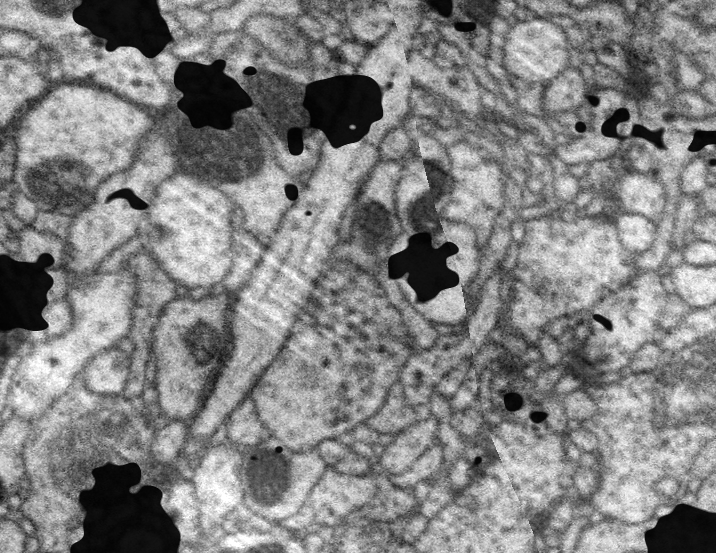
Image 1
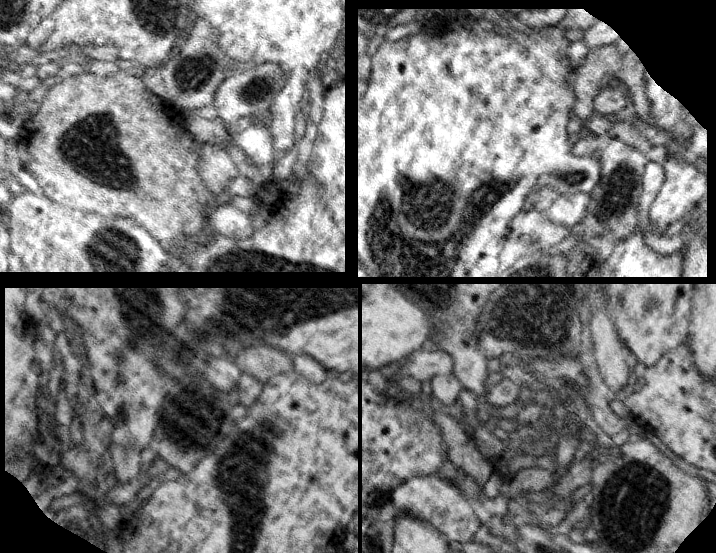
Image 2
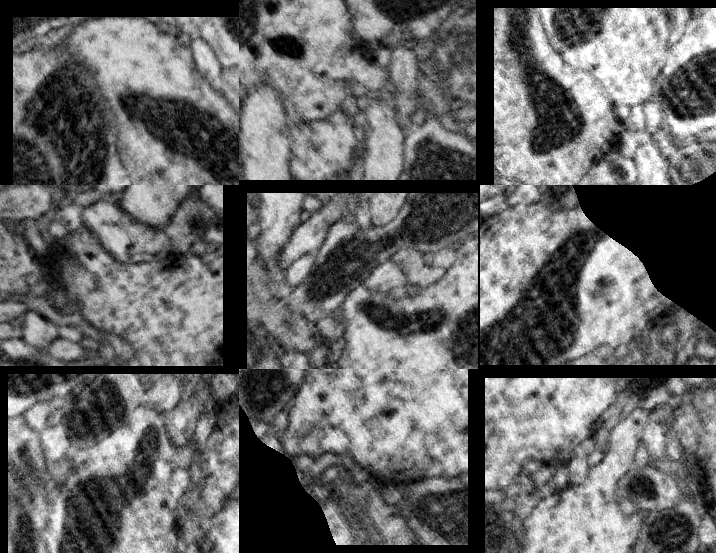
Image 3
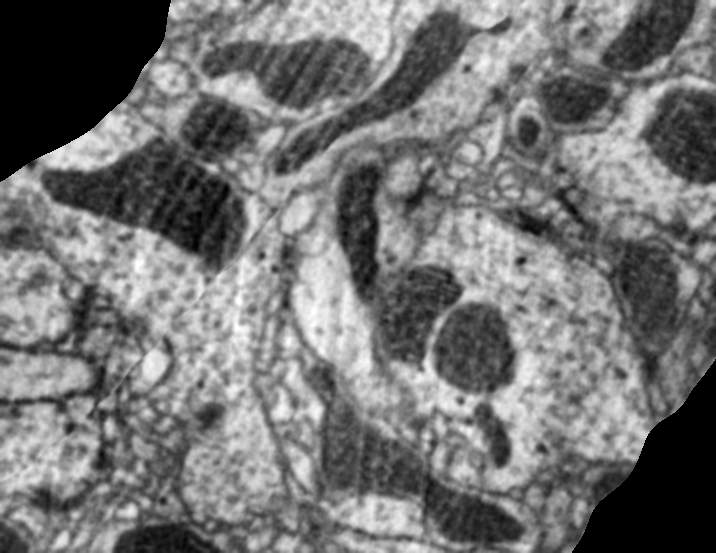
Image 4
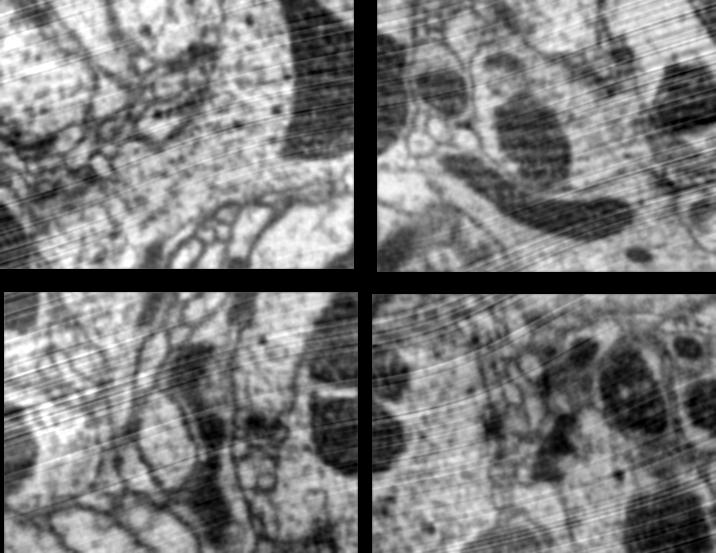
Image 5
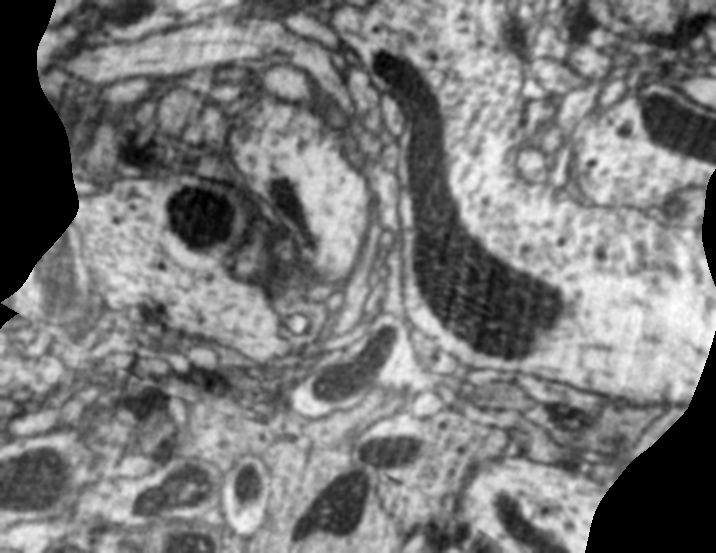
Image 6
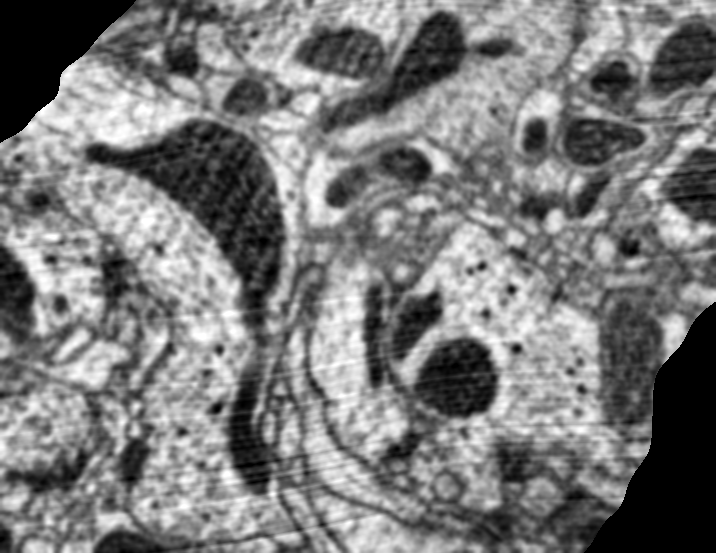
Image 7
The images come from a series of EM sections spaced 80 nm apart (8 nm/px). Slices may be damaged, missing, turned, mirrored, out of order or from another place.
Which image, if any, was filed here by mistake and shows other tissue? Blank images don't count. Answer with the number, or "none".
1

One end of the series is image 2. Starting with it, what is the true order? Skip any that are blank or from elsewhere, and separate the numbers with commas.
2, 3, 4, 5, 7, 6

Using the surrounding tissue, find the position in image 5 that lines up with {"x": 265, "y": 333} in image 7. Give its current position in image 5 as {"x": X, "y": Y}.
{"x": 250, "y": 186}

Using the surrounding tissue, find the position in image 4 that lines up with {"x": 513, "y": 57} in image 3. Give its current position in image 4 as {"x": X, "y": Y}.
{"x": 421, "y": 85}

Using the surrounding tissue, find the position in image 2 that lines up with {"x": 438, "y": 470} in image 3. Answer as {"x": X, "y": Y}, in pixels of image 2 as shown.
{"x": 415, "y": 34}

